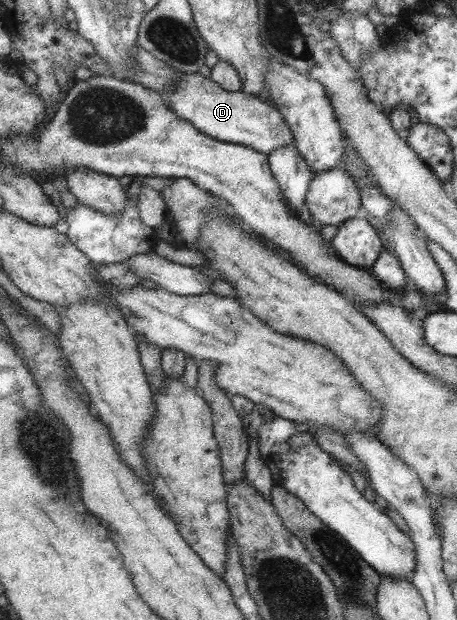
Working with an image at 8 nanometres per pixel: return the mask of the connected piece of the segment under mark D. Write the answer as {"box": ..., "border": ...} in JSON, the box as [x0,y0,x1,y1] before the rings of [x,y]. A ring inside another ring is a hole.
{"box":[159,74,293,154],"border":[[[185,74],[165,91],[159,91],[177,117],[191,122],[201,133],[217,141],[249,146],[257,153],[268,154],[285,144],[293,144],[292,132],[275,106],[265,97],[221,89],[217,82],[201,74]]]}

